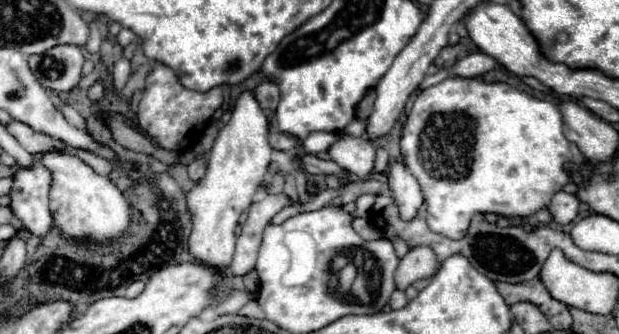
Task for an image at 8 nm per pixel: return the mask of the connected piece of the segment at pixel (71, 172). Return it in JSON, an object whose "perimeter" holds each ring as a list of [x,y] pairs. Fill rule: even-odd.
{"perimeter":[[[45,151],[39,155],[39,163],[53,175],[51,183],[51,213],[55,225],[67,237],[87,237],[91,241],[107,243],[117,239],[129,225],[129,205],[121,191],[109,177],[95,173],[83,159],[65,151]]]}

